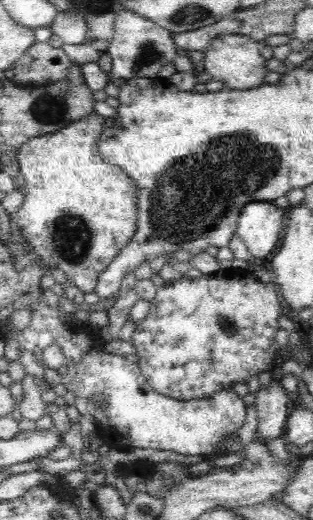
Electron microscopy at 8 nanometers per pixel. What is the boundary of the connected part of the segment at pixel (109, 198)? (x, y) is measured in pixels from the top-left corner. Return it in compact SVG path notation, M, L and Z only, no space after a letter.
M89 114L87 117L81 118L77 122L73 122L67 127L63 127L62 130L54 131L45 135L39 135L33 139L29 139L27 143L23 143L23 146L19 149L16 158L18 159L18 166L20 167L20 175L23 176L25 182L25 199L17 211L16 224L27 243L33 247L34 252L39 255L40 259L50 267L58 267L63 271L68 279L68 283L77 286L83 293L91 293L94 291L97 285L99 275L102 271L113 261L113 258L130 242L130 239L134 236L137 222L138 222L138 187L135 187L134 180L126 174L125 171L117 169L112 164L108 164L99 153L98 141L102 131L107 126L112 126L113 120L97 114Z

